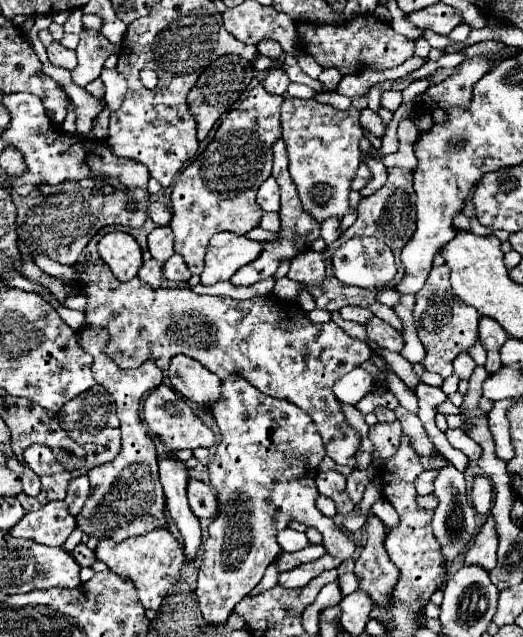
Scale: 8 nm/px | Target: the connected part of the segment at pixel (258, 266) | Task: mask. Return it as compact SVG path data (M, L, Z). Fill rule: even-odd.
M277 140L275 142L273 156L275 156L275 160L273 160L273 178L281 186L281 210L279 210L279 216L281 216L281 232L279 232L279 240L277 242L263 242L263 254L255 262L243 266L243 270L239 270L239 274L235 274L235 278L229 280L233 286L253 286L259 280L265 280L265 278L273 276L281 260L285 260L285 258L291 260L297 254L309 250L311 244L313 244L313 240L319 238L321 224L315 222L315 218L311 218L303 210L303 206L299 202L299 194L295 190L295 184L293 184L293 180L289 176L289 170L287 170L289 162L287 162L287 150L285 150L285 142L283 140Z

